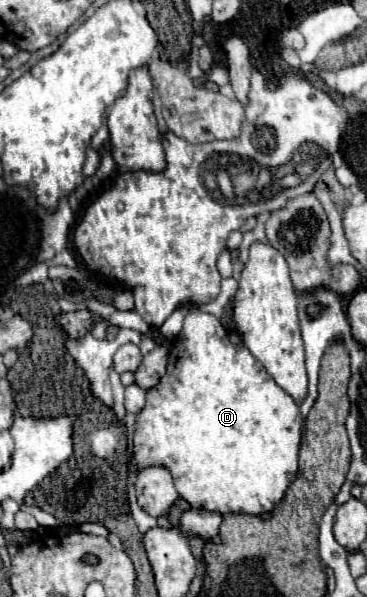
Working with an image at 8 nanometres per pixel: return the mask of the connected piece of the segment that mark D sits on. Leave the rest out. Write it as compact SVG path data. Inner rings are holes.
M191 309L183 321L183 329L177 335L177 349L179 349L179 359L171 369L171 375L165 375L157 387L153 387L151 391L147 391L147 403L145 409L139 413L139 421L137 421L137 431L133 437L133 445L135 445L135 455L131 459L131 471L137 473L143 467L151 467L155 463L167 467L175 479L175 489L177 493L195 509L205 509L205 511L213 511L213 513L251 513L251 515L261 515L271 511L285 495L287 487L291 485L291 481L297 475L297 453L299 453L299 443L301 443L301 435L303 435L303 423L305 417L299 411L299 405L295 403L295 399L283 391L273 377L265 371L265 367L251 355L251 351L243 345L243 343L231 343L231 341L241 341L241 337L225 331L219 323L219 319L215 319L209 313L203 313L199 309Z

